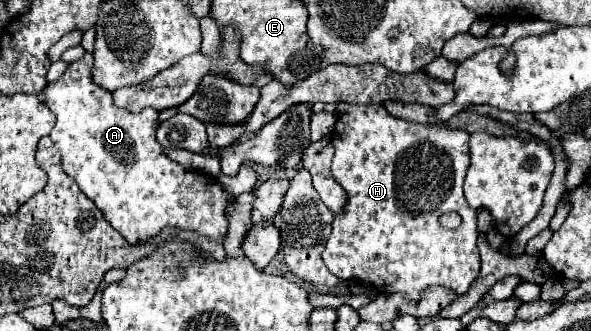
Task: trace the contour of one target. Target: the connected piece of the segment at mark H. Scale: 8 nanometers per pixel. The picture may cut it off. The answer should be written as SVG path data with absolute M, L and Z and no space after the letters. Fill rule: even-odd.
M339 103L337 105L337 125L335 125L335 133L331 137L333 145L335 145L335 157L333 157L333 177L337 179L337 183L345 189L347 193L347 203L343 207L341 213L335 215L333 221L333 231L331 237L323 249L323 261L327 265L327 269L339 277L339 279L355 279L361 283L369 283L369 287L373 287L375 291L379 289L381 293L401 293L409 303L417 303L421 299L421 293L431 287L431 285L441 285L457 295L467 293L469 285L475 281L475 277L479 275L479 249L477 249L477 219L475 219L475 209L471 209L463 197L463 179L465 179L465 171L469 167L469 133L463 129L455 129L449 125L429 125L429 123L409 123L405 119L397 119L393 115L389 115L385 111L383 105L347 105L347 103ZM447 211L455 211L461 215L461 225L457 229L443 229L439 225L439 217L441 213Z

